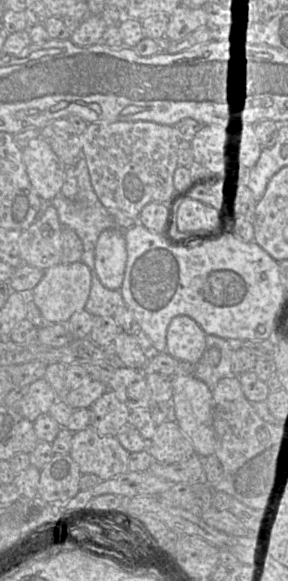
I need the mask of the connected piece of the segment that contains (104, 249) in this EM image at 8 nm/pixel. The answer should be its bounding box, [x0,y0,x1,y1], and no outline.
[95,228,127,290]

